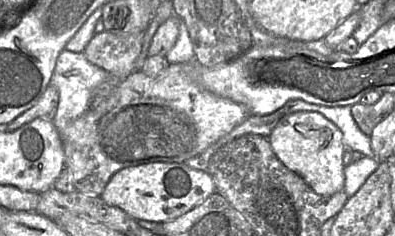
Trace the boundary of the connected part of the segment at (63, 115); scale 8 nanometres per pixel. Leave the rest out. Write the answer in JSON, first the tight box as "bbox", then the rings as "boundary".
{"bbox":[51,49,109,131],"boundary":[[[64,49],[60,53],[51,79],[51,85],[59,91],[59,103],[53,119],[58,131],[64,129],[92,107],[93,91],[107,81],[109,76],[107,71],[89,62],[84,52],[71,52]]]}

